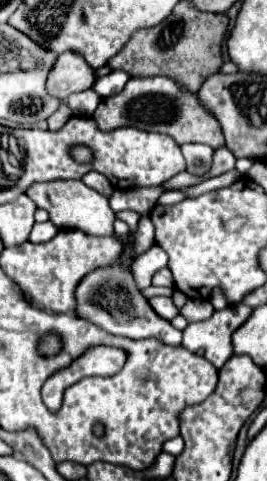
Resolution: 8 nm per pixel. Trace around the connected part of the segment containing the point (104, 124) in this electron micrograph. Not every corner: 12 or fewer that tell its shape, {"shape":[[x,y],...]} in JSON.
{"shape":[[131,78],[97,106],[101,132],[133,126],[179,146],[225,144],[171,78]]}

